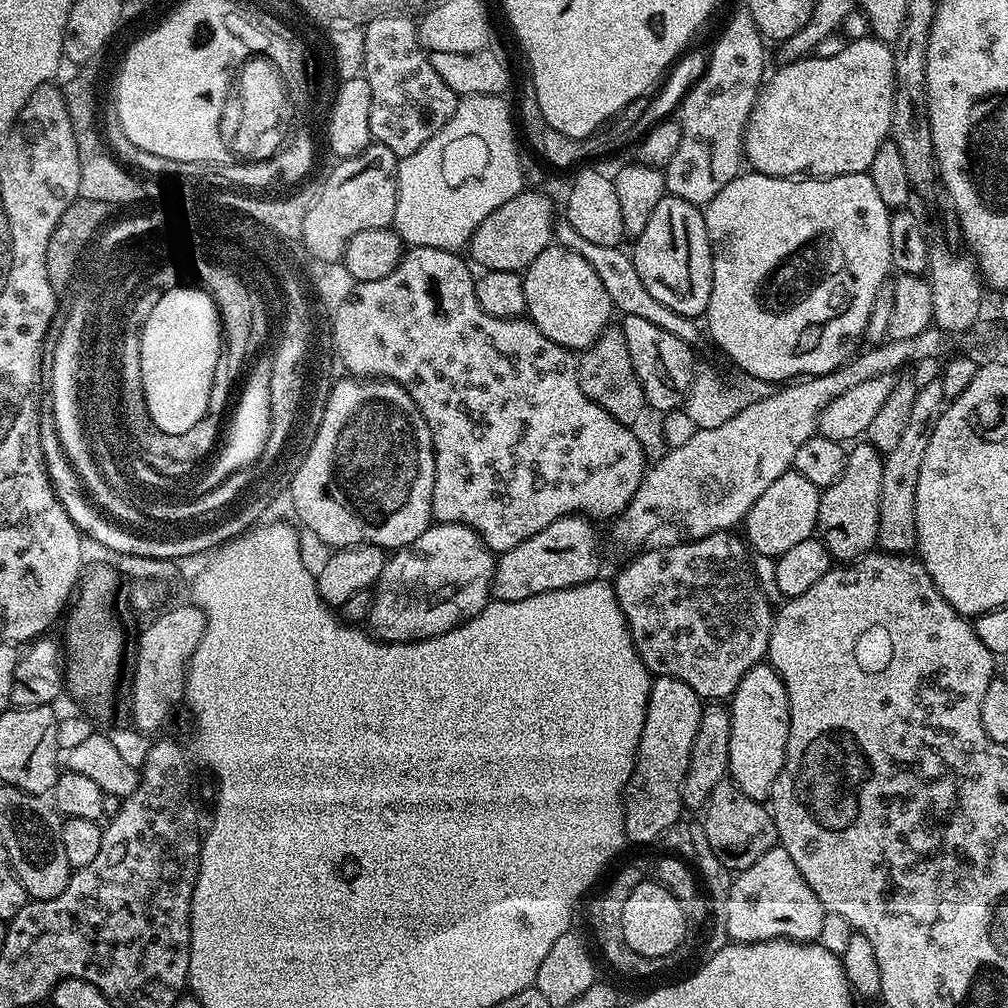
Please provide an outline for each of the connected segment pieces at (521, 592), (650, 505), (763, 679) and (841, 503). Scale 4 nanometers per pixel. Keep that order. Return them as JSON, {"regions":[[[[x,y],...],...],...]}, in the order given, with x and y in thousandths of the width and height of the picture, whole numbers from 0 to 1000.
{"regions":[[[[578,510],[559,512],[530,534],[514,538],[510,546],[495,549],[488,570],[488,591],[493,595],[514,597],[546,585],[558,585],[592,574],[595,567],[595,540],[591,537],[592,521]]],[[[928,323],[915,327],[907,335],[894,337],[878,336],[854,348],[852,352],[841,360],[828,365],[818,373],[804,373],[791,376],[789,379],[779,380],[771,384],[762,395],[740,403],[734,410],[728,411],[722,419],[708,426],[689,426],[688,433],[676,441],[664,443],[660,452],[651,461],[644,463],[639,469],[639,476],[633,482],[626,498],[620,502],[618,508],[610,513],[607,532],[619,544],[635,546],[640,543],[639,535],[646,528],[651,528],[658,522],[659,516],[676,524],[683,534],[703,532],[709,528],[720,528],[729,525],[729,520],[739,515],[743,506],[756,494],[757,488],[764,483],[776,470],[786,464],[788,450],[792,450],[792,442],[800,438],[805,433],[811,432],[813,419],[813,409],[827,395],[839,391],[843,383],[855,383],[855,379],[863,379],[863,375],[885,373],[892,365],[907,357],[929,357],[940,345],[941,330]]],[[[755,657],[744,665],[732,677],[729,687],[724,691],[726,723],[724,724],[724,752],[722,753],[722,770],[725,777],[731,778],[744,792],[757,795],[763,789],[778,759],[780,740],[784,732],[784,696],[778,674],[766,664],[765,659]]],[[[849,438],[840,445],[837,465],[822,484],[813,489],[810,522],[826,557],[844,558],[870,543],[871,494],[875,494],[877,452],[866,440]]]]}

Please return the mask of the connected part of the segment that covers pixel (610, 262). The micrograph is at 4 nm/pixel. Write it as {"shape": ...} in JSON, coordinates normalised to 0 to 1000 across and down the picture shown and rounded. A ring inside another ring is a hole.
{"shape":[[[563,220],[551,223],[550,238],[555,245],[569,248],[569,252],[585,260],[589,272],[597,276],[597,284],[601,284],[601,292],[606,296],[608,307],[612,311],[629,315],[641,315],[641,319],[649,319],[649,323],[657,323],[657,327],[665,327],[669,335],[677,335],[684,343],[689,342],[689,337],[693,335],[694,329],[696,333],[695,322],[693,325],[690,322],[693,320],[688,314],[673,312],[665,308],[665,304],[657,304],[657,300],[653,300],[653,296],[649,296],[649,292],[645,292],[645,288],[637,284],[637,276],[633,276],[633,268],[629,264],[626,253],[618,245],[593,244],[590,240],[577,236],[577,232],[573,232],[573,228],[569,228],[569,224],[565,224]]]}

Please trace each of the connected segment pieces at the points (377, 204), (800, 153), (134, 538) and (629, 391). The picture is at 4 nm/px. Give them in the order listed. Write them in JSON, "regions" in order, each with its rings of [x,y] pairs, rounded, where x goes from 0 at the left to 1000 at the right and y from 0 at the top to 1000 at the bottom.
{"regions":[[[[368,142],[359,153],[340,156],[337,163],[319,179],[322,189],[303,223],[306,244],[313,254],[325,255],[332,261],[343,248],[343,240],[355,228],[371,228],[388,223],[393,207],[393,168],[395,157],[383,145]]],[[[860,38],[861,40],[849,40],[822,56],[807,54],[796,60],[790,60],[786,63],[774,63],[771,71],[759,78],[754,91],[750,94],[750,100],[746,106],[746,112],[742,118],[742,124],[738,130],[738,157],[744,164],[745,170],[755,171],[761,175],[780,175],[783,177],[816,177],[819,175],[834,175],[835,173],[851,173],[860,171],[863,161],[867,161],[867,152],[871,145],[875,145],[877,139],[882,138],[885,130],[885,110],[887,109],[887,93],[889,82],[887,81],[887,54],[884,47],[876,40]]],[[[44,391],[40,395],[40,410],[38,411],[38,438],[42,438],[42,454],[46,458],[46,470],[52,479],[54,490],[58,498],[62,498],[62,506],[69,513],[69,518],[78,526],[80,533],[92,536],[100,540],[107,548],[112,548],[116,553],[123,554],[123,544],[155,544],[151,531],[140,531],[138,527],[128,526],[126,523],[118,524],[111,516],[106,516],[93,501],[87,497],[83,489],[83,480],[80,469],[73,466],[72,460],[67,456],[65,446],[63,445],[63,438],[56,426],[54,417],[54,403],[51,392]]],[[[604,323],[600,325],[598,331],[584,345],[578,346],[574,350],[573,364],[577,391],[581,391],[581,395],[593,399],[593,403],[597,403],[597,407],[604,409],[613,419],[624,423],[630,422],[630,417],[641,409],[637,379],[633,379],[633,371],[629,371],[629,359],[625,359],[625,347],[621,344],[621,331],[618,324]]]]}

